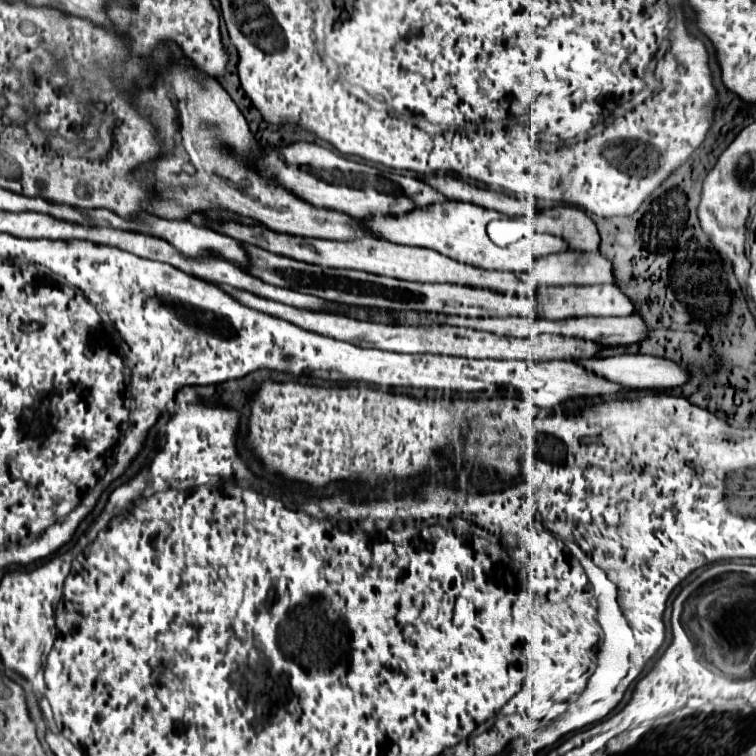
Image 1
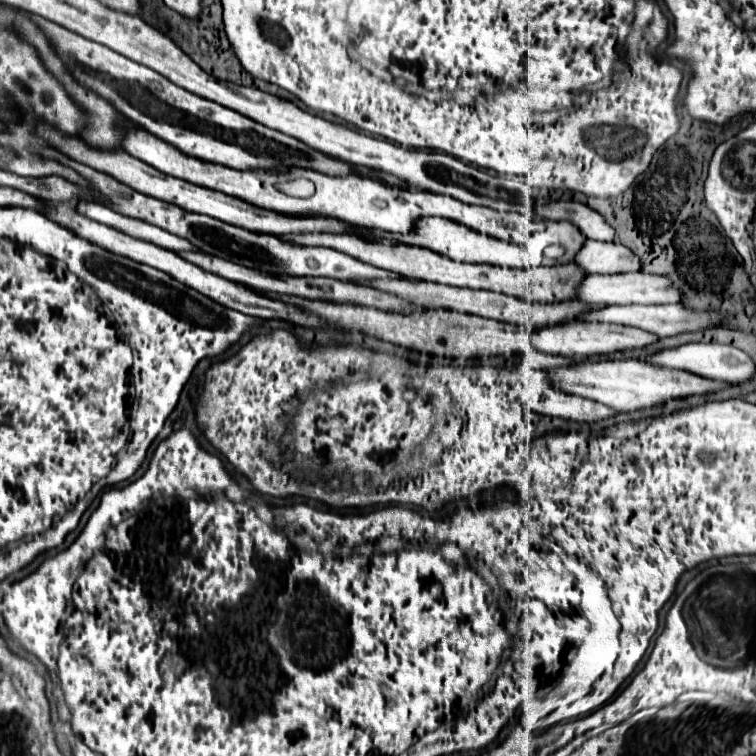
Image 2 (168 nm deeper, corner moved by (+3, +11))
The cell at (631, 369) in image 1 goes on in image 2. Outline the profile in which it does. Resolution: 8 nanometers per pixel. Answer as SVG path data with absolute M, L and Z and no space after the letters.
M697 342L697 344L685 344L679 348L671 348L671 350L663 350L657 352L653 356L645 358L647 362L659 364L659 366L669 366L669 368L679 368L679 370L689 370L693 374L711 378L711 380L723 380L729 384L741 384L753 378L755 374L755 364L753 360L739 348L735 346L727 346L727 344L705 344L705 342Z

